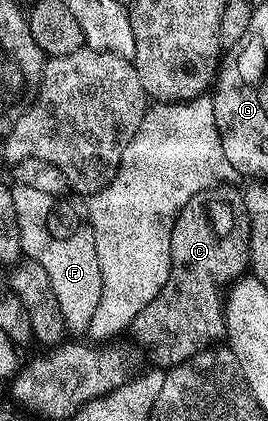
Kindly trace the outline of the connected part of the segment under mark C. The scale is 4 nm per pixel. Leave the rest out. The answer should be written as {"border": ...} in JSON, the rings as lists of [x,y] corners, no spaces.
{"border":[[[226,182],[203,190],[183,206],[171,230],[171,270],[163,290],[151,298],[151,303],[135,318],[131,337],[145,351],[152,367],[168,370],[187,362],[205,348],[216,345],[225,335],[225,309],[223,307],[223,288],[221,283],[240,277],[250,267],[249,259],[249,215],[245,209],[242,189]]]}

